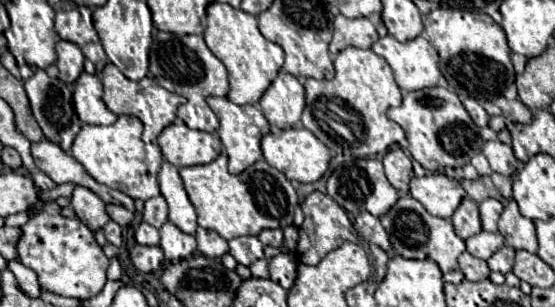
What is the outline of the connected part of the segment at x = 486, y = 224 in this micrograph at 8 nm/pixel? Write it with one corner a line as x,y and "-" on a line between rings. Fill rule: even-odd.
488,197
480,203
480,219
482,219
484,231
492,231
492,233
498,231
498,219
502,215
502,209
504,209
504,205
492,197

